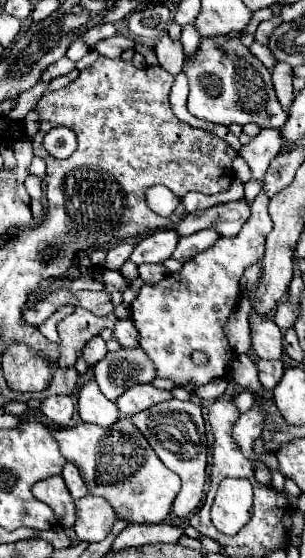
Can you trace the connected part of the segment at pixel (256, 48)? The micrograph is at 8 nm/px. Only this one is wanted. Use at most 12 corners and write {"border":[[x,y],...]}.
{"border":[[251,43],[251,53],[267,67],[273,69],[269,49],[261,43]]}

